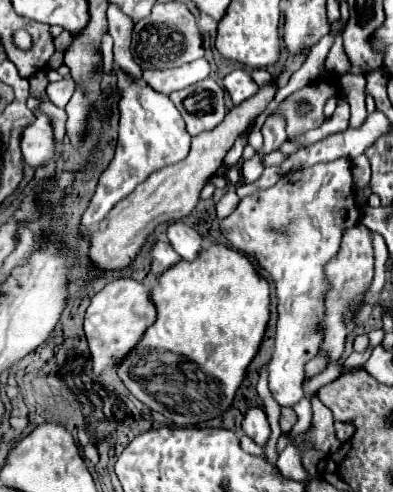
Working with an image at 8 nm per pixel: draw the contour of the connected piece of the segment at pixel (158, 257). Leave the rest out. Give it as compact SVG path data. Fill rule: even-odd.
M158 241L154 247L152 247L152 273L156 277L160 277L160 273L168 271L172 265L176 265L182 257L172 249L170 243L166 241Z

